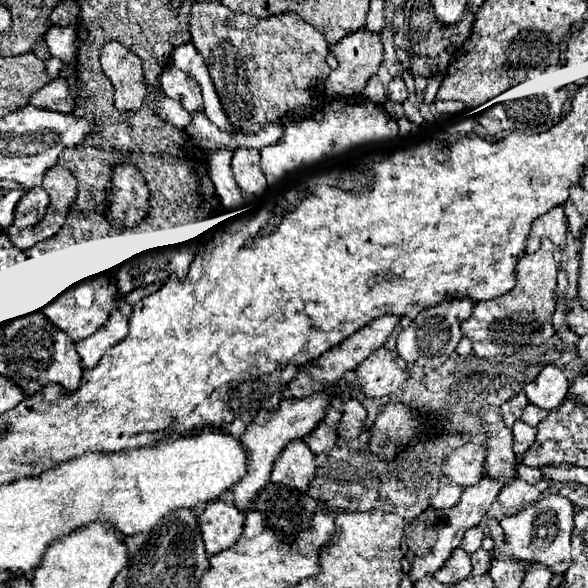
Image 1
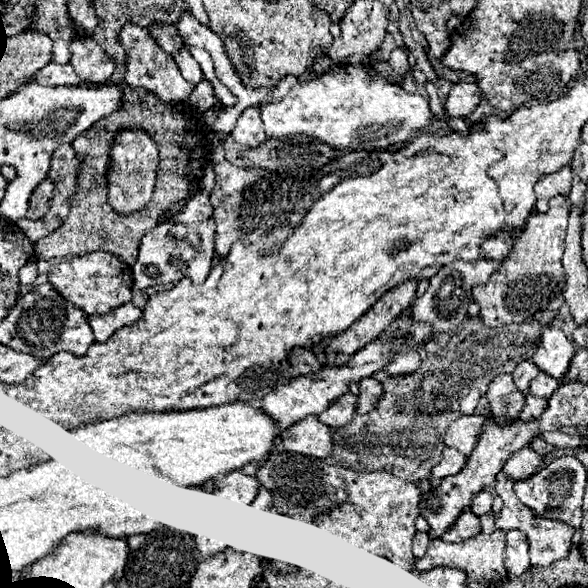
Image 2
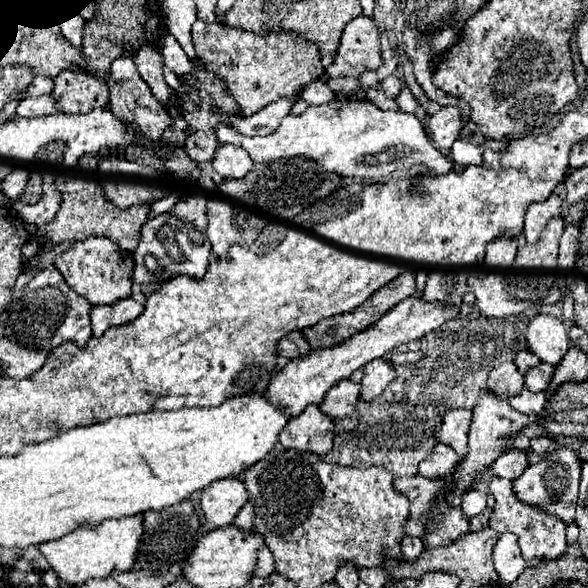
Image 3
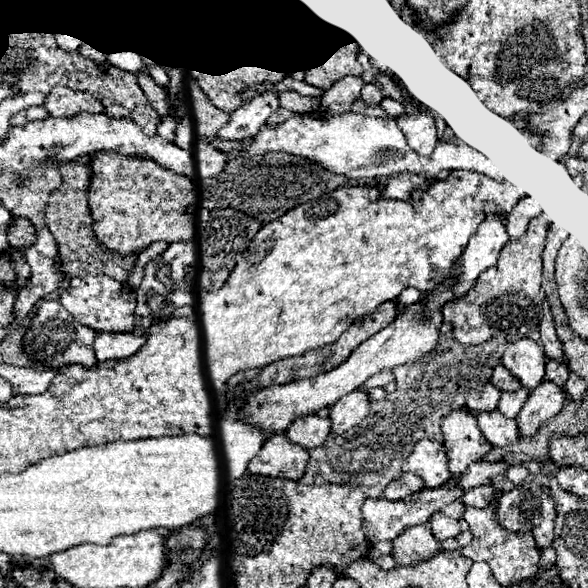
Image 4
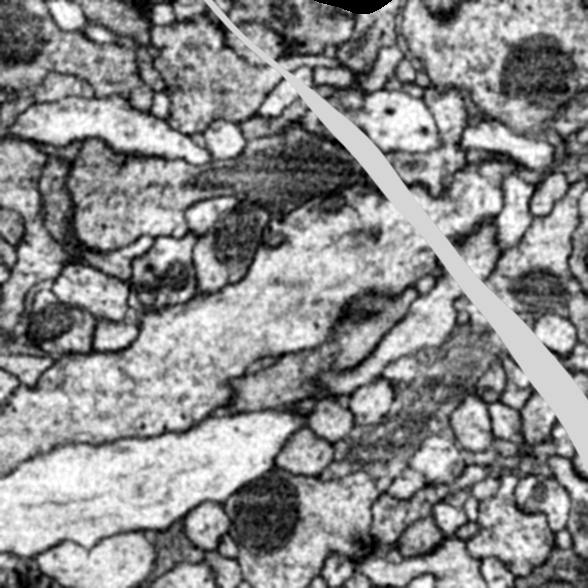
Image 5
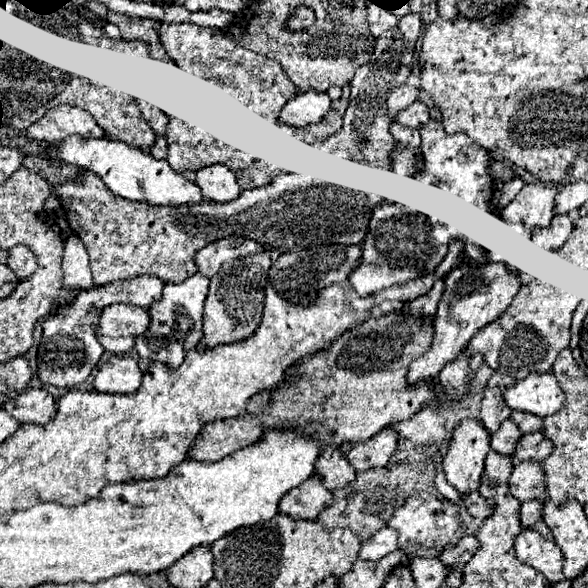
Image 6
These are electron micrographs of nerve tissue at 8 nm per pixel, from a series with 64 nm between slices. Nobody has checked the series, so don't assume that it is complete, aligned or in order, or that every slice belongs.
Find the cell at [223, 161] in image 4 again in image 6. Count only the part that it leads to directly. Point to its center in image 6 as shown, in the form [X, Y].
[218, 182]

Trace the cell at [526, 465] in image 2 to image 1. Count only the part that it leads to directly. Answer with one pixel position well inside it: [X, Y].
[518, 494]

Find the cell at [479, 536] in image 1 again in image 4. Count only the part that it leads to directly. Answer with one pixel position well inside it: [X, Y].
[443, 527]

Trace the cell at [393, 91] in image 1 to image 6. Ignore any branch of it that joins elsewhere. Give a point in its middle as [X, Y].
[416, 116]

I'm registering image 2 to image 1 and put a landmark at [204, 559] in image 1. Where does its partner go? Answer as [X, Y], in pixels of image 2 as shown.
[200, 559]

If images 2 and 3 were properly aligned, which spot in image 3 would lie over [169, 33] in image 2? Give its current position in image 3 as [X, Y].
[157, 67]

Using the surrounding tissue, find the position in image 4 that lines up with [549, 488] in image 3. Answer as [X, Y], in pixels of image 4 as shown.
[524, 520]

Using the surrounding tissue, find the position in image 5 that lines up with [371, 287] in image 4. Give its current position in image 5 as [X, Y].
[384, 281]

